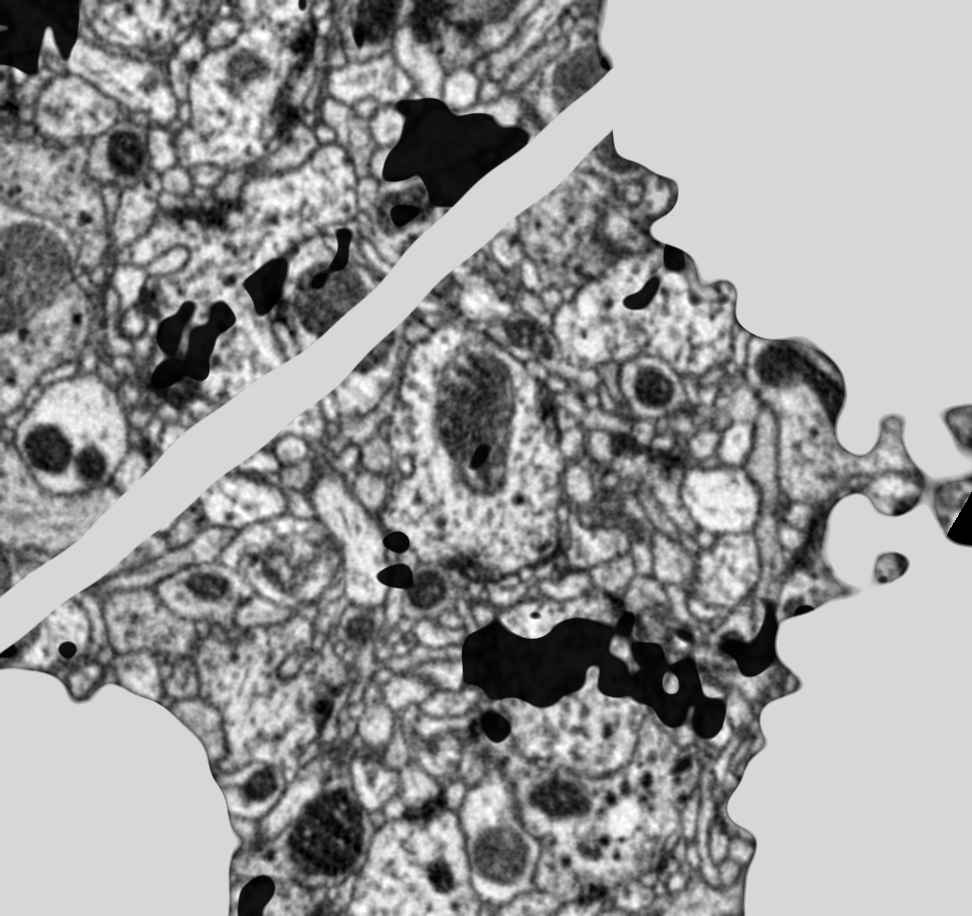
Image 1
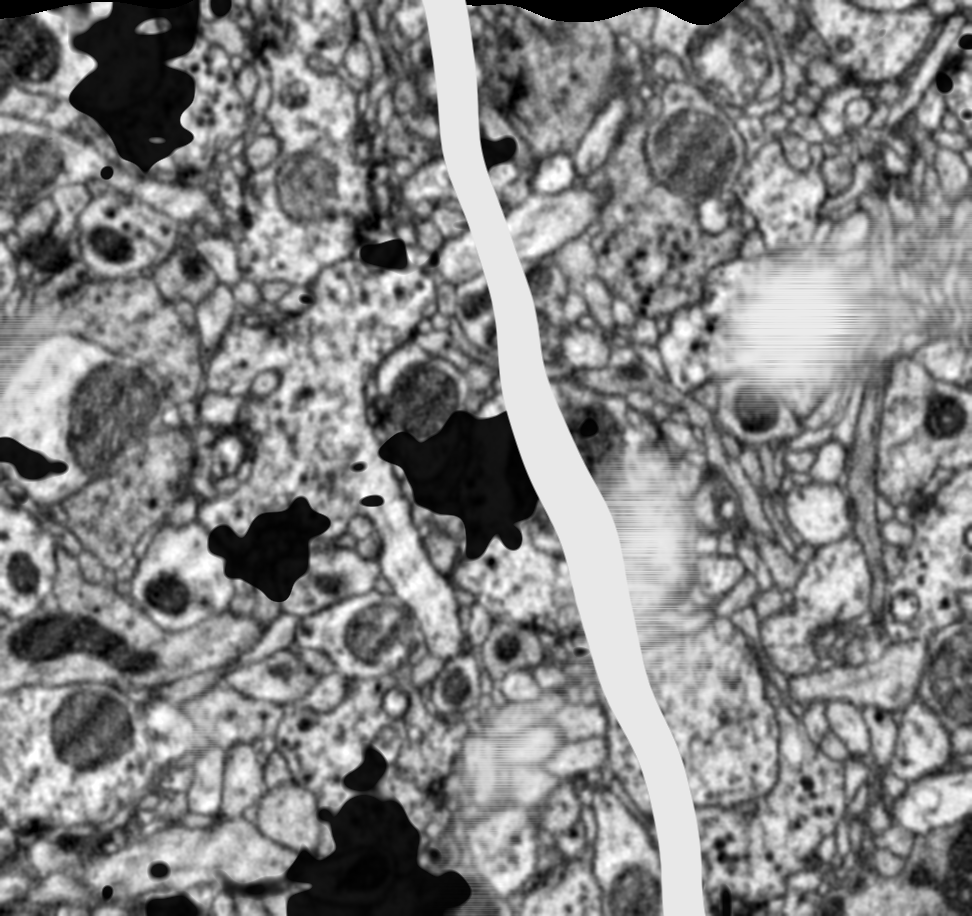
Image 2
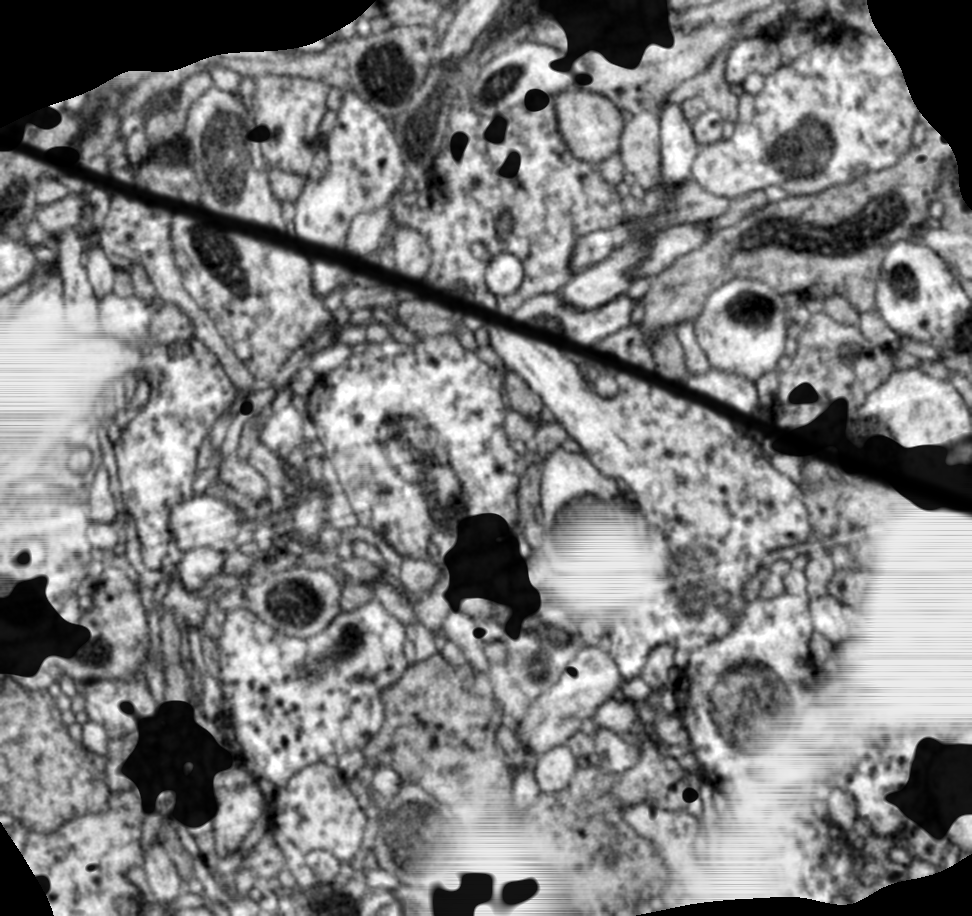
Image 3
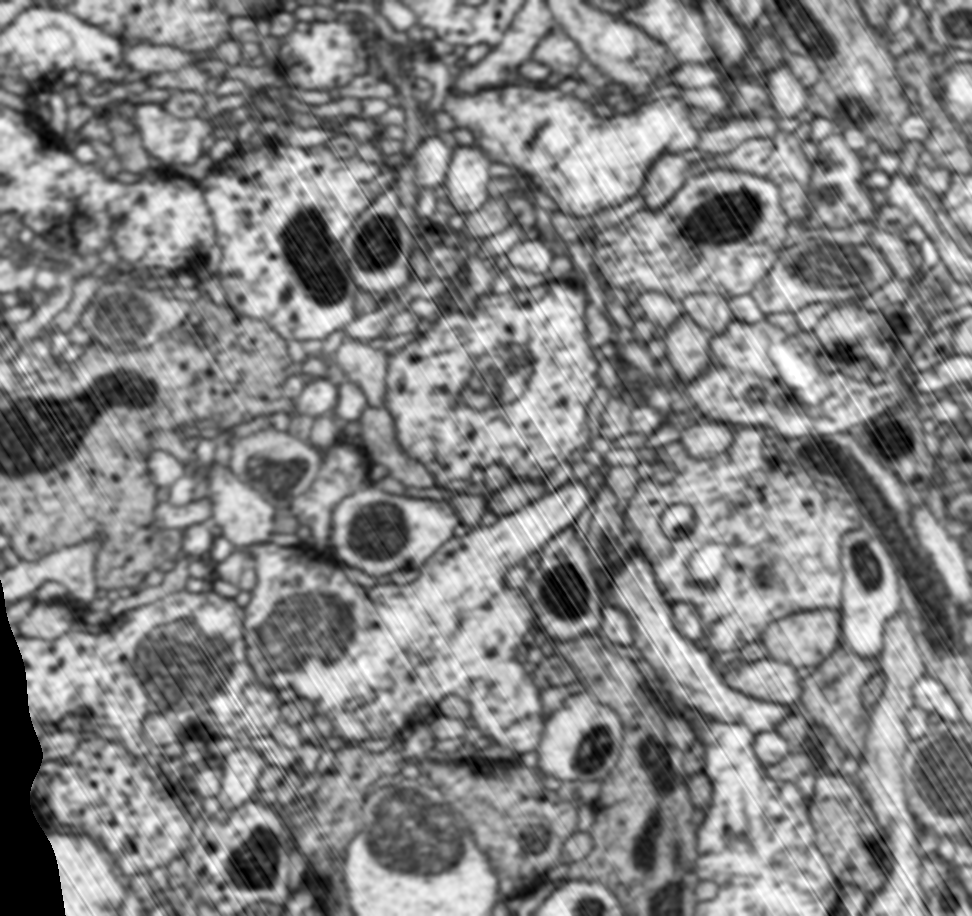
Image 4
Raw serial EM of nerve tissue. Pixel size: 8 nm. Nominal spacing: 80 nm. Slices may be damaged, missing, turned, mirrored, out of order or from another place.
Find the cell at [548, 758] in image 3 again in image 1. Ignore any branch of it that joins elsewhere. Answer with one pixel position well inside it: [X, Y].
[461, 89]

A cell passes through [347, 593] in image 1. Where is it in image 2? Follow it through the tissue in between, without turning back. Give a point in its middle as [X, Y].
[316, 463]

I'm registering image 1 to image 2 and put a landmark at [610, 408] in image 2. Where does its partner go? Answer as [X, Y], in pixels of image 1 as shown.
[499, 370]

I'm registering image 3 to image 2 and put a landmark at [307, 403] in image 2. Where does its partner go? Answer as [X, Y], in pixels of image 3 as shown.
[700, 489]

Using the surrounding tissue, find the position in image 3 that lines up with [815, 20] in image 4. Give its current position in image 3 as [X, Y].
[1, 199]

